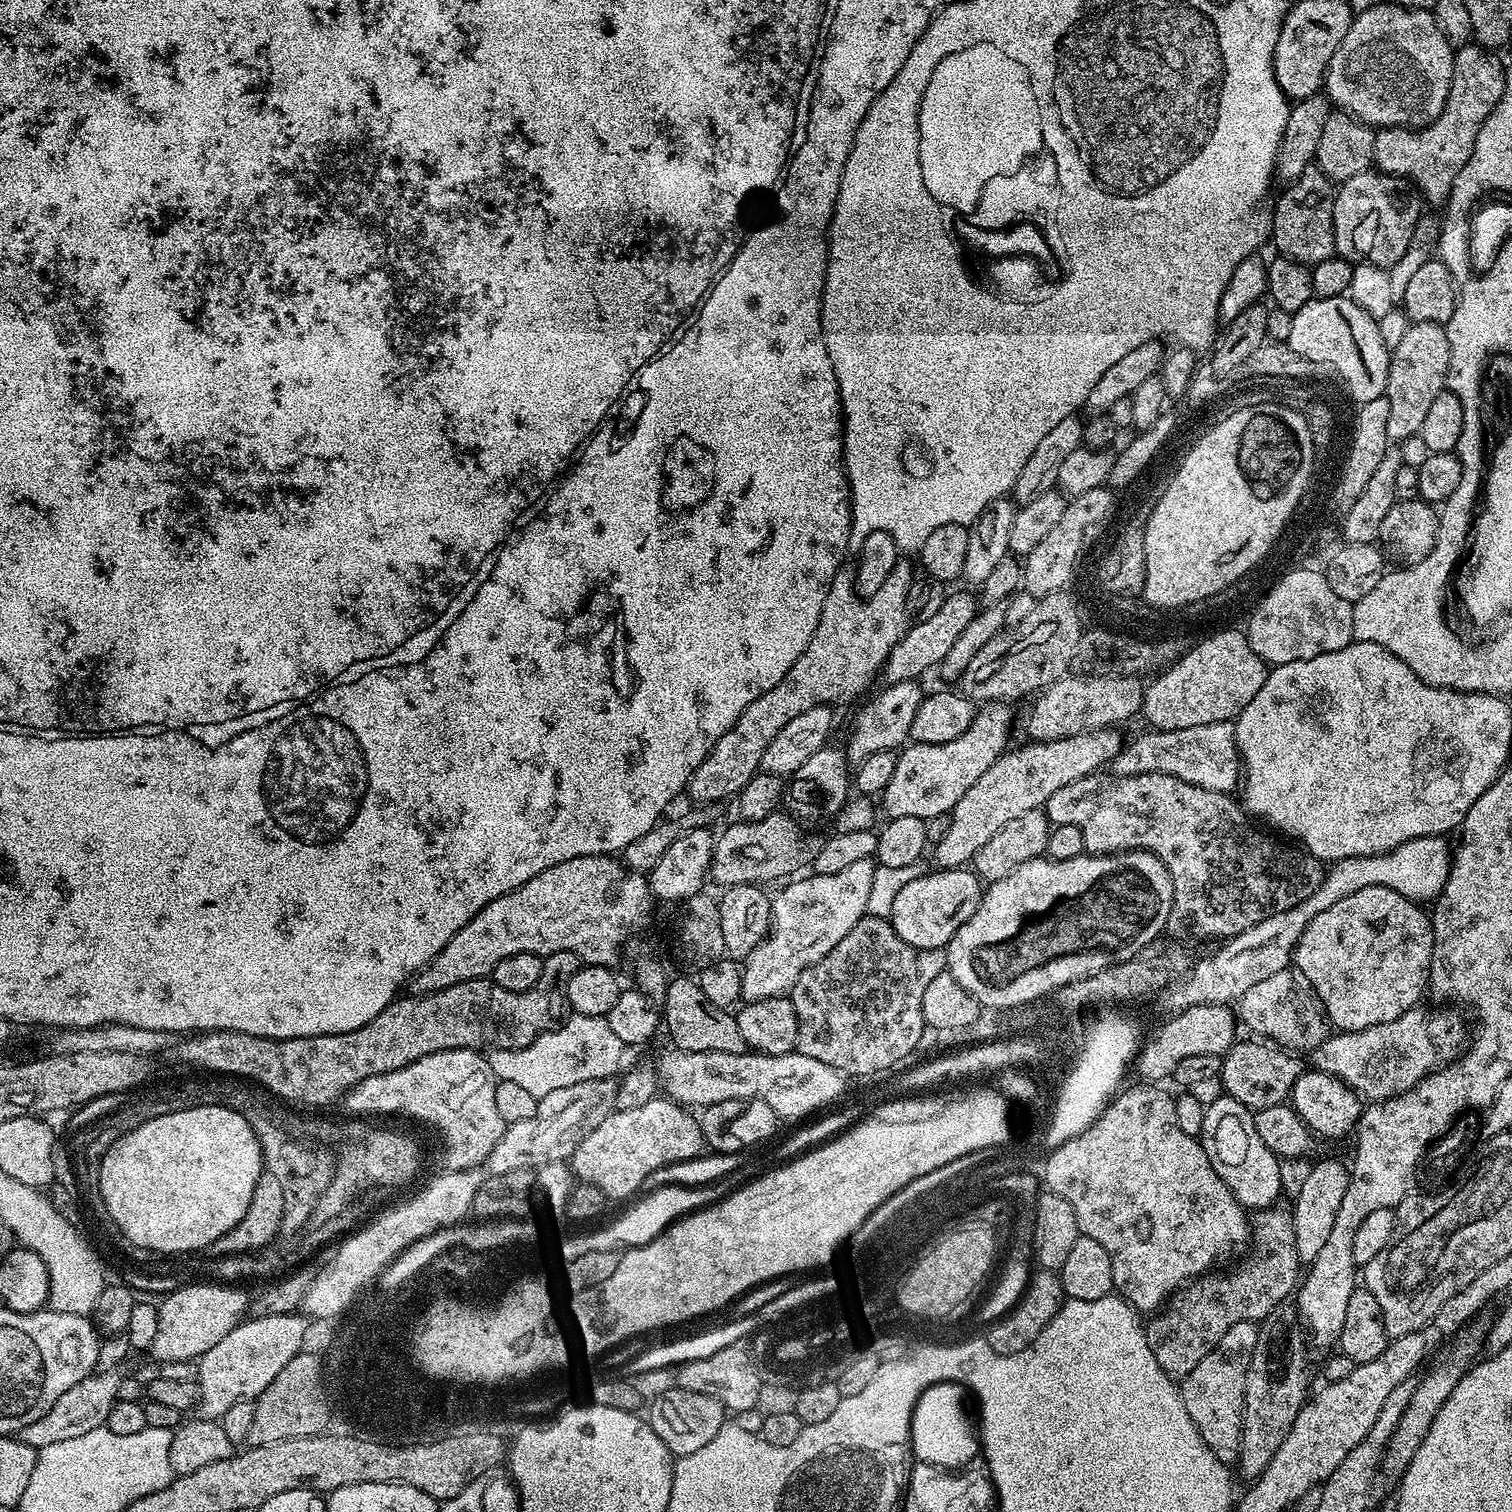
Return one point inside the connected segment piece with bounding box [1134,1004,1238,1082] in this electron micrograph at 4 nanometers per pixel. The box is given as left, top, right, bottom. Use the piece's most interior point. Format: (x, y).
(1207, 1028)

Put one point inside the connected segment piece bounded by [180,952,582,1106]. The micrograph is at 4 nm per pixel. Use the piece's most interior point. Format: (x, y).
(480, 1014)

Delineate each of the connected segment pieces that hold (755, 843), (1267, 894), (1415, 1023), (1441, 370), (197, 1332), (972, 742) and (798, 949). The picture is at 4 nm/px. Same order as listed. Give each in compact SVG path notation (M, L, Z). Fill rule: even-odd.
M784 810L772 812L761 820L735 822L724 833L716 836L712 855L711 883L724 888L735 884L767 885L767 880L780 880L799 873L800 867L811 865L817 845L804 837L801 821ZM791 872L796 872L792 873ZM783 876L788 876L784 877Z
M1158 772L1134 774L1133 776L1104 775L1083 776L1074 782L1070 782L1070 786L1062 786L1062 790L1054 790L1054 794L1050 794L1050 798L1044 804L1042 810L1048 815L1049 825L1078 826L1078 830L1082 830L1085 853L1107 854L1109 852L1139 851L1154 853L1164 863L1172 879L1172 912L1168 915L1166 932L1173 941L1216 940L1215 942L1223 942L1238 935L1242 930L1262 922L1262 918L1270 918L1270 914L1282 914L1282 910L1290 910L1290 906L1298 906L1298 902L1306 902L1306 898L1310 898L1310 894L1314 894L1314 890L1318 890L1318 886L1322 886L1326 868L1321 860L1304 851L1303 847L1293 846L1275 835L1272 835L1273 837L1268 836L1265 840L1260 840L1259 834L1252 832L1251 826L1248 825L1248 820L1250 821L1249 813L1244 811L1241 801L1235 795L1227 792L1206 790L1202 786L1194 786L1190 782L1182 782L1182 778L1174 778L1170 774L1160 774Z
M1417 1006L1406 1010L1406 1014L1394 1022L1382 1022L1357 1032L1337 1031L1311 1049L1311 1067L1338 1077L1368 1102L1401 1096L1423 1076L1460 1059L1469 1043L1469 1029L1464 1029L1463 1018L1452 1009L1455 1007L1440 1007L1444 1008L1432 1008L1427 1012L1424 1006Z
M1434 322L1409 323L1402 342L1391 349L1388 362L1388 390L1386 403L1390 412L1386 414L1386 434L1389 441L1401 442L1419 433L1422 421L1430 410L1430 402L1445 391L1450 366L1450 342L1445 325Z
M201 1282L199 1284L188 1284L184 1288L179 1288L176 1292L167 1293L159 1301L158 1307L158 1335L150 1349L150 1355L160 1364L182 1362L183 1360L199 1361L200 1357L206 1354L212 1346L218 1344L225 1338L226 1334L236 1328L236 1325L245 1319L250 1303L250 1296L236 1286L225 1286L211 1282Z
M984 702L977 707L966 734L954 742L941 744L909 743L897 755L894 775L882 794L882 812L888 820L910 815L925 822L935 816L948 816L952 807L994 766L994 762L1009 747L1008 731L1012 728L1012 712L1007 703Z
M859 860L846 866L846 870L838 870L838 874L801 875L796 878L801 880L793 879L788 882L793 884L785 883L785 888L777 896L771 897L772 917L767 936L743 961L741 997L749 1001L791 993L794 982L798 982L798 974L826 958L826 954L830 954L830 950L834 950L834 946L838 946L838 942L842 942L842 938L846 938L846 934L850 934L850 930L854 930L854 926L858 926L860 919L867 913L876 868L872 860Z

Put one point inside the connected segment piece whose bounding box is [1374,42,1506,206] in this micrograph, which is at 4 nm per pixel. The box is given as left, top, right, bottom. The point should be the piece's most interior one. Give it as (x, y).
(1430, 157)

